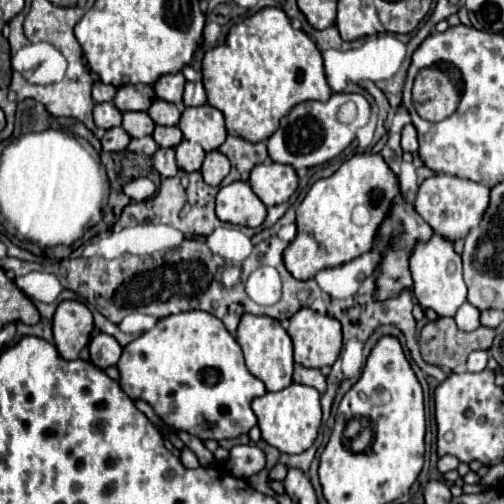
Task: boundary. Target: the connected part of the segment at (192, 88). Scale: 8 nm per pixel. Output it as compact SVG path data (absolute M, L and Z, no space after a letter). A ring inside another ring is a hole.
M187 82L185 84L185 94L183 94L183 104L185 106L201 106L207 102L207 92L201 82Z

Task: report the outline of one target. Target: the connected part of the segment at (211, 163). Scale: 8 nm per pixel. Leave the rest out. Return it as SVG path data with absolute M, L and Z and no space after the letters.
M213 150L205 156L205 162L201 166L201 174L203 174L203 180L209 184L209 186L219 186L221 180L229 174L231 170L231 164L229 164L229 158L225 154L221 154L219 150Z

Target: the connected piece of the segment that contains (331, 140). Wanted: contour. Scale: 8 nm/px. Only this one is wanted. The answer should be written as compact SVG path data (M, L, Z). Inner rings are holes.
M333 94L327 102L315 102L313 100L313 102L297 104L289 112L287 118L281 118L281 126L267 140L269 158L273 162L291 164L295 170L325 164L327 160L339 156L355 140L357 130L363 128L369 122L369 116L371 116L369 102L367 102L367 98L363 94ZM345 102L355 102L357 104L357 116L355 116L355 120L351 124L343 124L337 118L337 112Z

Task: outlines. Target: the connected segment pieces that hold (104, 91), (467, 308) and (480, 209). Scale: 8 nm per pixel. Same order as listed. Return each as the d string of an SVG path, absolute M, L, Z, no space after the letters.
M101 80L93 84L93 100L95 102L111 102L113 96L115 96L117 88L111 86L111 84L103 84Z
M465 302L465 304L457 310L457 314L455 314L455 322L457 322L457 328L459 328L459 330L471 332L471 330L479 328L479 310L477 310L473 304Z
M435 174L435 176L427 178L419 186L419 192L417 192L417 198L415 198L417 214L437 234L447 236L453 242L459 240L459 238L465 238L469 234L469 230L473 230L473 226L477 226L487 204L489 204L489 188L487 186L481 186L477 182L471 182L471 180L457 178L457 176L449 176L449 174Z

